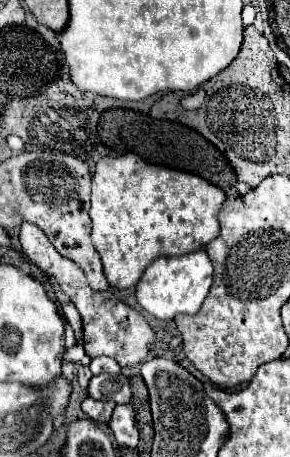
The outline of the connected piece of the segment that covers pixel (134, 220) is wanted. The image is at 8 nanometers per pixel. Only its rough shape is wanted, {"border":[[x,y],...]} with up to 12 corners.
{"border":[[102,158],[92,244],[110,286],[204,250],[226,194],[204,178]]}

